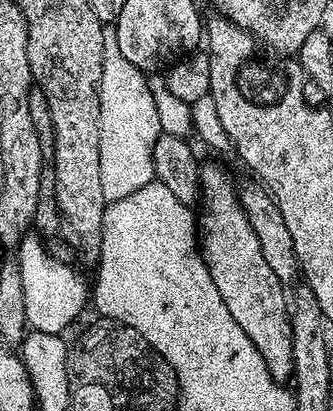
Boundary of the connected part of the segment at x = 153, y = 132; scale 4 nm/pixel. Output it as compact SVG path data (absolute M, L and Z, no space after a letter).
M104 27L102 36L102 70L101 70L101 82L99 83L98 92L98 145L100 147L100 169L101 169L101 190L105 194L105 198L108 203L120 200L121 198L128 197L129 194L133 194L134 191L141 189L143 186L150 184L154 181L155 167L153 166L152 152L155 149L156 140L161 136L162 130L160 128L159 116L157 116L157 108L155 108L155 102L150 92L148 77L146 73L139 70L131 62L122 56L121 51L116 40L116 34L112 27Z

